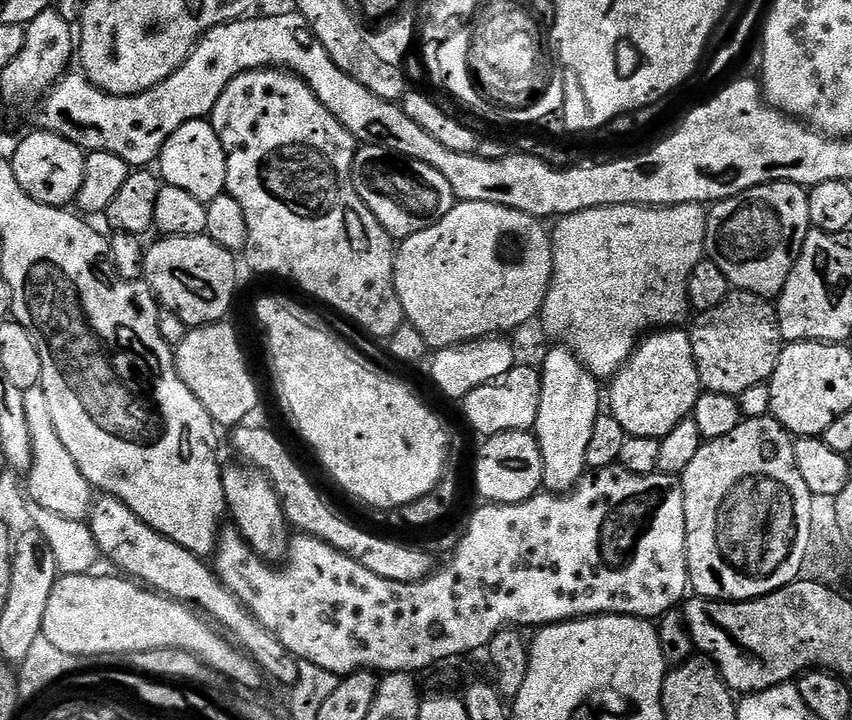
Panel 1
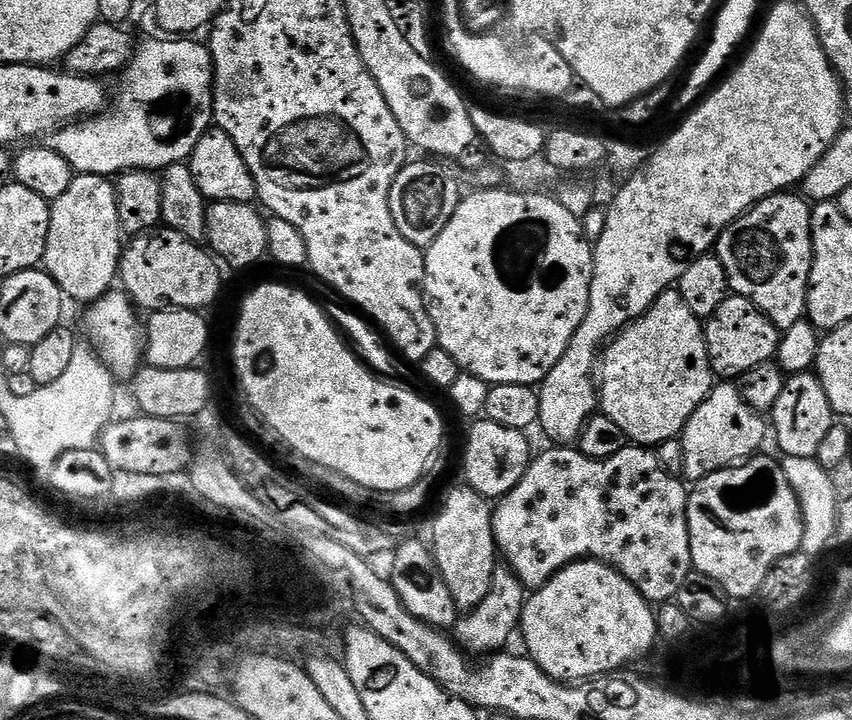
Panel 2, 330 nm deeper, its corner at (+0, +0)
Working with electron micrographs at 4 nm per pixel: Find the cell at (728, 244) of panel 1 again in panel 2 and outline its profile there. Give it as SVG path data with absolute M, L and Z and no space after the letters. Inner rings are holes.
M777 194L774 196L767 196L761 204L756 204L739 216L730 227L723 234L720 235L719 240L716 241L716 247L714 249L714 255L722 262L722 266L726 270L726 278L728 279L728 287L733 293L742 298L746 298L755 306L758 311L763 312L775 328L786 329L790 326L794 326L794 322L805 319L806 309L808 306L808 279L810 278L810 270L812 269L812 208L809 201L805 199L803 195L797 194Z

